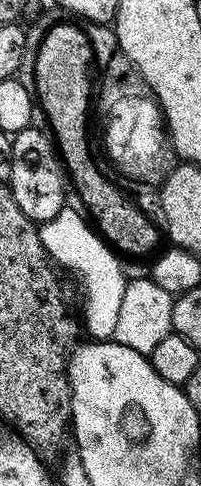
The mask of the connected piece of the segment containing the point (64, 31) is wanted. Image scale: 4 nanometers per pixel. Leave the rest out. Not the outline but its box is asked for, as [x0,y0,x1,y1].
[35,21,158,255]

